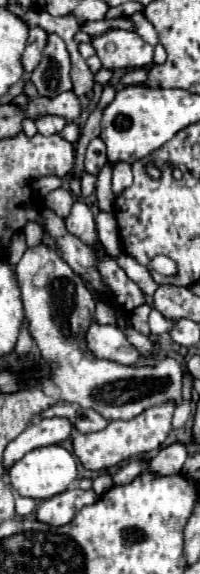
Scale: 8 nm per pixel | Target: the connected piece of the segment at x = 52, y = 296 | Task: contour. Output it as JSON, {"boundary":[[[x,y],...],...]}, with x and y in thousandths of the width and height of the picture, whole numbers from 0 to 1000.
{"boundary":[[[230,429],[140,432],[110,453],[80,463],[80,481],[110,509],[120,547],[150,557],[150,582],[180,592],[210,624],[250,624],[270,638],[260,662],[300,676],[300,690],[320,700],[400,704],[410,711],[460,711],[510,721],[530,732],[650,732],[760,707],[800,707],[830,700],[900,704],[910,700],[910,638],[870,624],[810,624],[770,638],[620,638],[560,627],[480,624],[430,610],[430,575],[470,557],[470,516],[440,509],[410,484],[390,484],[330,456],[310,456],[280,436],[230,436]]]}

